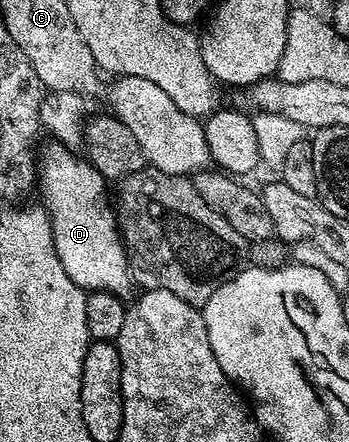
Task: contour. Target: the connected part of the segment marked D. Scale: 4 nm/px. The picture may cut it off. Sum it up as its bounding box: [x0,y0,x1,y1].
[37,142,133,297]

